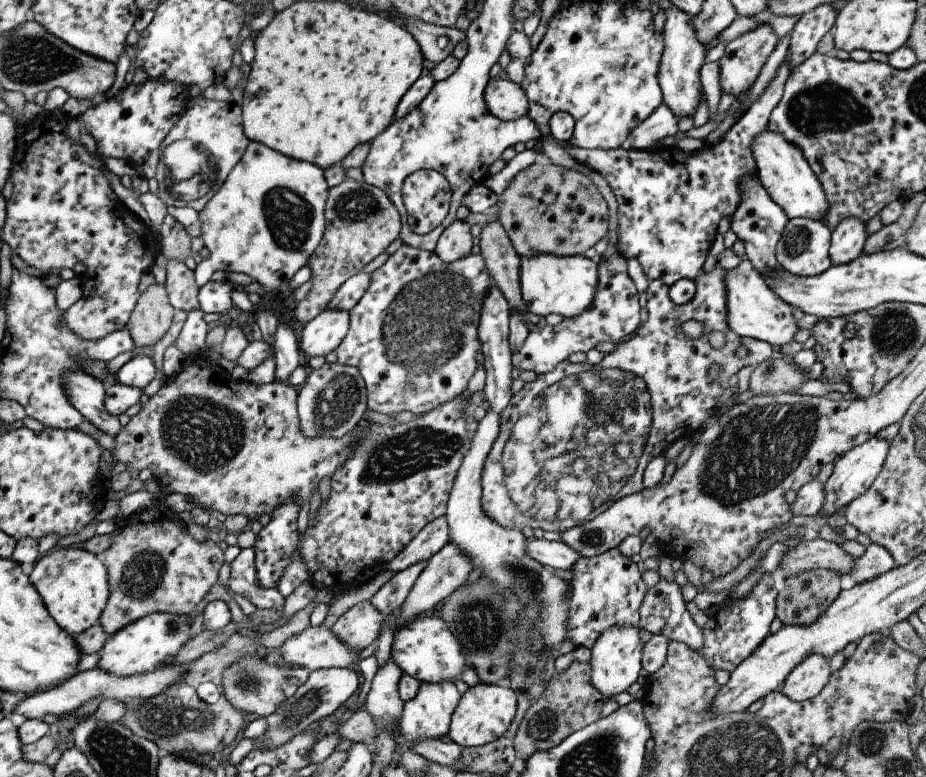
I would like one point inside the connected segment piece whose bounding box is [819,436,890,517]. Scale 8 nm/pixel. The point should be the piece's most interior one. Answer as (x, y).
(853, 474)

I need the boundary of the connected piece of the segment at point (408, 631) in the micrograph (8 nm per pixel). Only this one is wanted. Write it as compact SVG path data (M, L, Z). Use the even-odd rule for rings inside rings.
M436 612L416 618L414 622L397 628L392 642L391 656L400 666L402 673L417 678L418 682L428 682L428 684L455 682L457 676L462 676L468 667L460 642L456 640L454 632L448 628L448 622L444 622L444 618L440 618Z

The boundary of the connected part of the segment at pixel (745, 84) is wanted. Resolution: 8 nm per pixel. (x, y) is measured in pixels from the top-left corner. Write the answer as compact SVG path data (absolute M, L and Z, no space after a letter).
M768 23L761 24L758 28L734 38L726 46L724 56L719 60L720 86L722 90L733 95L734 98L744 94L744 92L749 92L778 42L776 32Z

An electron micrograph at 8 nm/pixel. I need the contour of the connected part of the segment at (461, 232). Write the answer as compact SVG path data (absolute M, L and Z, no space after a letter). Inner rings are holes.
M456 220L442 232L433 252L442 262L455 262L468 256L473 245L471 225L468 222Z

